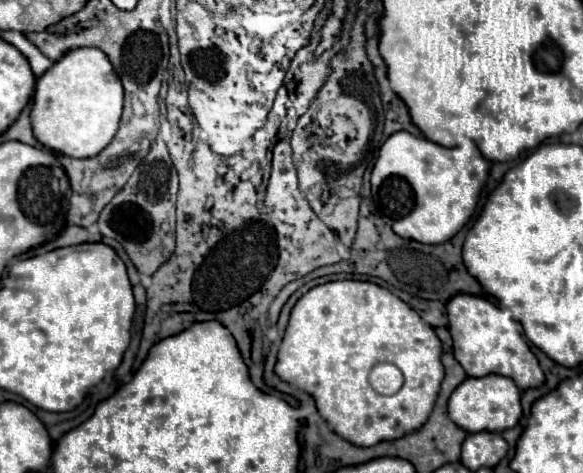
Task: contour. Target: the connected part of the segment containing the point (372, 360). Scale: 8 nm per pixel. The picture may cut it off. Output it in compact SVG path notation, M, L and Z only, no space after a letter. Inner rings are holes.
M359 280L327 282L311 288L293 306L283 342L279 346L275 374L283 382L311 394L319 414L327 420L337 436L343 436L343 440L355 446L369 448L383 440L403 438L427 422L443 382L441 340L413 308L409 308L387 288ZM379 362L395 364L403 372L405 384L397 394L383 396L371 388L369 372Z

